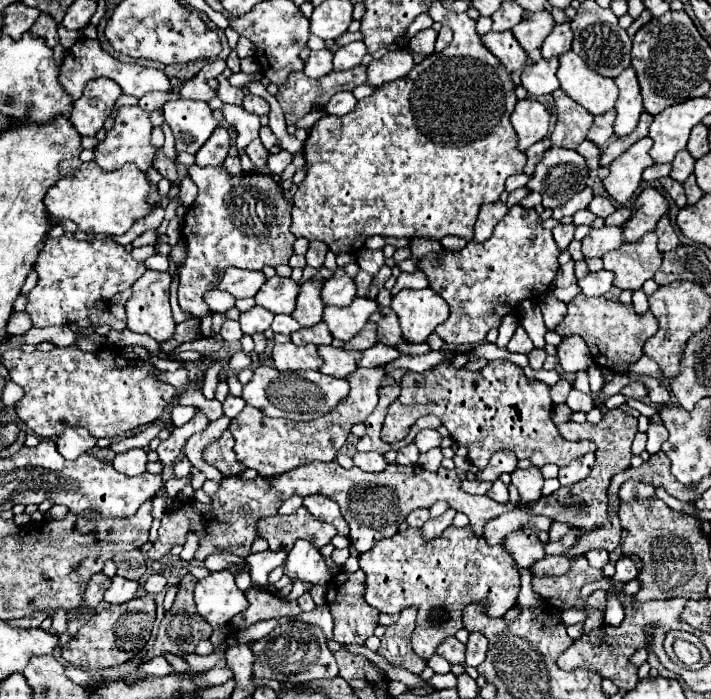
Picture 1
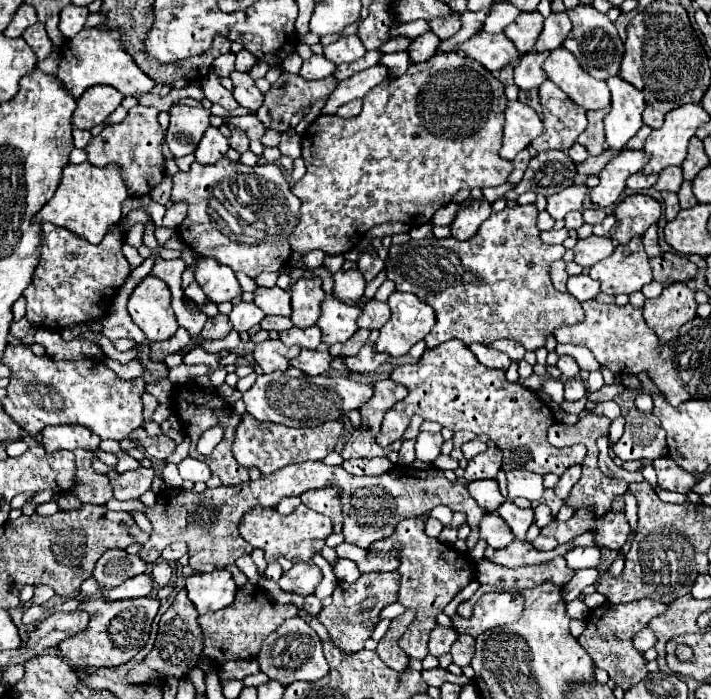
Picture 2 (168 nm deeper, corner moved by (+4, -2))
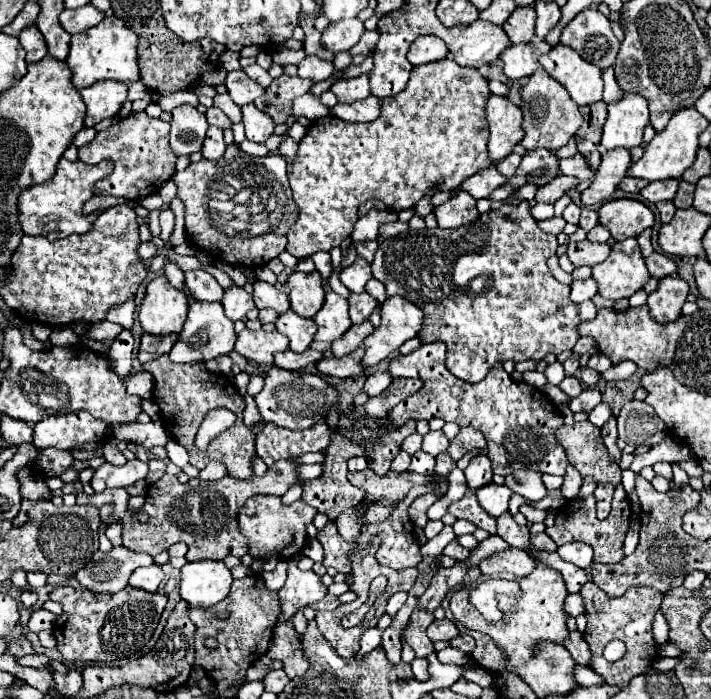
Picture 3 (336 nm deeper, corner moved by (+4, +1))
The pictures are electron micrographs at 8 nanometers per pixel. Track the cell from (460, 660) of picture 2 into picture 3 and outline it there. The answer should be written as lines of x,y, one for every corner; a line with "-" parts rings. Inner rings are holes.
458,635
458,637
450,639
448,643
450,643
450,647
460,649
460,651
464,651
464,653
472,653
472,651
474,651
474,639
472,639
470,635

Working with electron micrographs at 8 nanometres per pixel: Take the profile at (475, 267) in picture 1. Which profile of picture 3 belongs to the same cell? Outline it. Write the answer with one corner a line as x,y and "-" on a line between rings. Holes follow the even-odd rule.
528,201
520,205
502,205
496,211
482,213
474,223
458,229
418,229
398,233
380,243
372,261
372,273
386,287
386,297
402,295
418,305
424,313
422,329
418,333
422,343
442,341
448,345
446,367
458,379
478,383
486,377
494,363
512,361
542,361
548,353
560,355
572,349
580,339
578,325
596,317
592,301
576,305
570,301
570,287
556,281
546,265
548,257
556,253
558,241
538,229
530,215

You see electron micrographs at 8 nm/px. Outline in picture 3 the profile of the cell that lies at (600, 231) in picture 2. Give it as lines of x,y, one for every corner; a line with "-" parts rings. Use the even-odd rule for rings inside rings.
596,225
592,231
588,231
586,239
594,241
594,243
608,243
610,241
610,233
602,225

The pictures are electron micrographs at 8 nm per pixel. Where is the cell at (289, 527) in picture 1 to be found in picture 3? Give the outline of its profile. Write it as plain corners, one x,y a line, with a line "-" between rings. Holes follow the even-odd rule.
256,495
248,499
240,509
238,527
242,535
248,539
248,553
254,559
288,561
306,547
306,525
312,523
314,515
316,515
316,509
302,499
292,505
284,505
280,497

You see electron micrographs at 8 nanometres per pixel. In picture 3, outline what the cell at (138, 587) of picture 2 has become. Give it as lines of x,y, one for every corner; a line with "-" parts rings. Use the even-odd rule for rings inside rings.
150,565
150,567
140,567
140,569
136,569
136,571
132,573
132,577
130,577
130,585
154,593
154,591
158,591
162,579
164,579
162,567
160,567
160,565

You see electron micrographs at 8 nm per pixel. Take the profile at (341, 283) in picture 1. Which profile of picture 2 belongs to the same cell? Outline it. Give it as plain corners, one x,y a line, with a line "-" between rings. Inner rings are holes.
338,270
334,274
334,288
332,288
332,296
344,302
354,302
364,294
364,278
360,278
358,270

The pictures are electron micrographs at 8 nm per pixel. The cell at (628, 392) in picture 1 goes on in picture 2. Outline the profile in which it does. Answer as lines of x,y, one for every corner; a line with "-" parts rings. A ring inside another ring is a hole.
618,382
618,384
612,384
612,386
602,386
598,392
590,394
588,400
590,402
606,402
606,400
614,400
622,392
624,392
624,386

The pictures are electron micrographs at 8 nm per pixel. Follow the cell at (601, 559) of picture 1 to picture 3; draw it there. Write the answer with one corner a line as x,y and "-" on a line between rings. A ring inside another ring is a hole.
566,543
558,547
558,555
568,561
574,563
580,569
588,569
592,565
592,549
586,543

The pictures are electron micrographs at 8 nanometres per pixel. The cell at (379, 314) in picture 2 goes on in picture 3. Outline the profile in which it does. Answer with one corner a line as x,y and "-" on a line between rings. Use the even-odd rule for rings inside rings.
366,291
364,293
350,293
348,297
348,303
350,303
350,319
352,323
362,323
368,319
368,315
374,311
374,307
378,305
378,301
368,295

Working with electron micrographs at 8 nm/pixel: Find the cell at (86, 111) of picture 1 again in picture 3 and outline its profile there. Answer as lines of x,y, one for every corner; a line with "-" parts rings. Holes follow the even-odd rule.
100,81
92,87
86,87
80,91
82,99
86,103
86,127
96,125
102,119
114,117
128,95
128,83
116,83
116,81

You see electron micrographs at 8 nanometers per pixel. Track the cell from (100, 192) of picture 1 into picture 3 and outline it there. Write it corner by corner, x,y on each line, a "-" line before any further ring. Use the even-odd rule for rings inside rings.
60,157
56,173
50,181
44,181
40,185
32,185
20,193
18,221
20,221
22,231
26,235
44,235
50,241
68,237
72,233
88,231
88,227
92,225
92,221
96,221
98,215
84,217
82,205
90,197
94,197
92,189
96,185
96,181
100,181
104,175
108,175
108,171
112,171
112,163
108,163
108,161
98,163
98,165
86,165
82,161
68,161
68,159

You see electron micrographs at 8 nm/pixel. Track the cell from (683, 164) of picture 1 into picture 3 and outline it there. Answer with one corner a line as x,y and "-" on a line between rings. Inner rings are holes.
666,179
664,183
650,183
648,187
644,187
640,191
640,195
650,201
650,203
658,203
658,201
670,201
676,195
676,187
678,187
678,179

